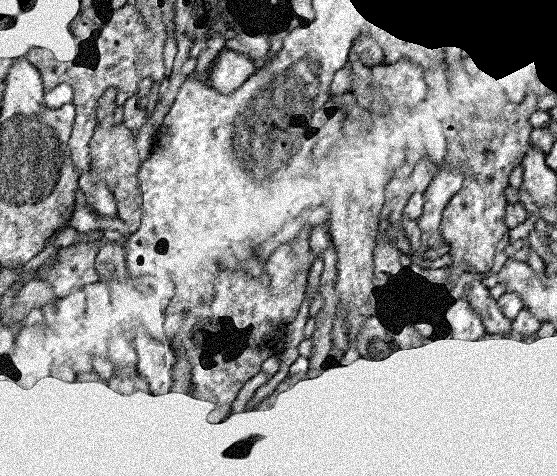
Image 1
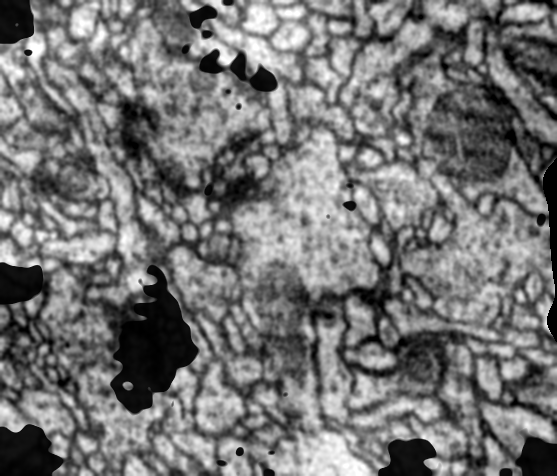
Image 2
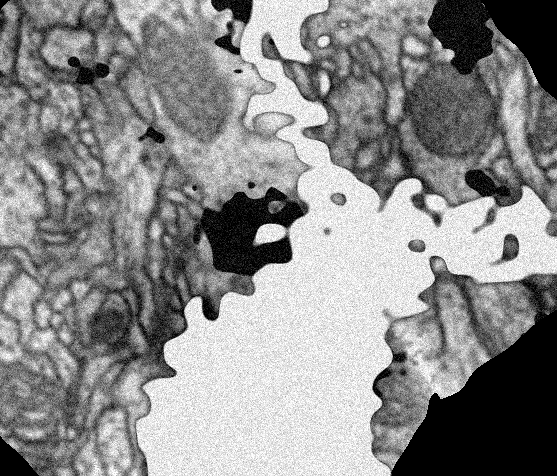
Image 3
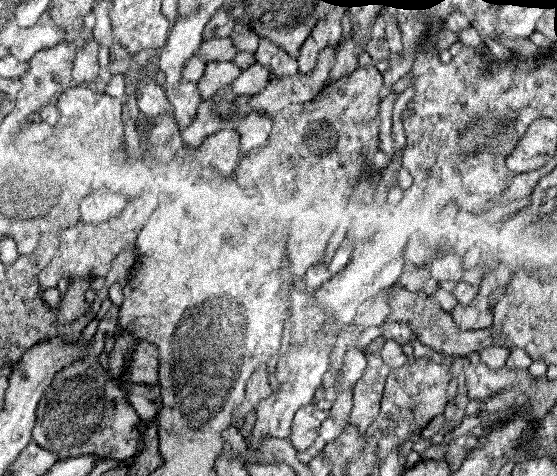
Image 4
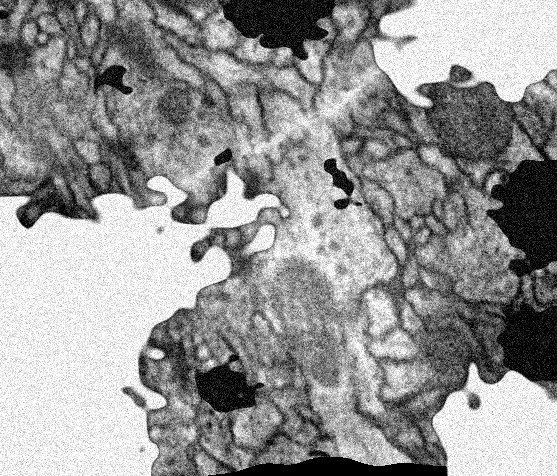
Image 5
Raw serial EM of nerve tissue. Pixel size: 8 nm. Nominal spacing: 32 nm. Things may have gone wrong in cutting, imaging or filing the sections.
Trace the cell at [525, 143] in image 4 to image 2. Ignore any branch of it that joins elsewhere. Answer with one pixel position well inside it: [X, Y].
[0, 104]

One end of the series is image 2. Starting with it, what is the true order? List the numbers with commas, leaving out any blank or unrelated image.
2, 5, 3, 1, 4

